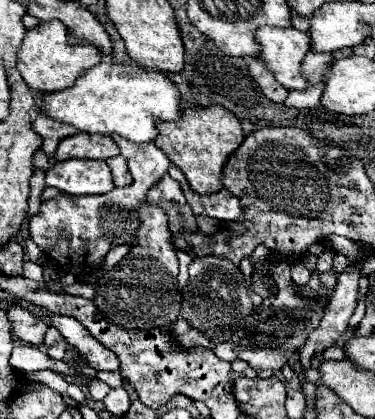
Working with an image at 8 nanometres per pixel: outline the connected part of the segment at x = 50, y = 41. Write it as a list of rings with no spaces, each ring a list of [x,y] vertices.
[[[60,20],[42,22],[36,28],[28,30],[18,52],[20,52],[18,54],[18,72],[22,74],[26,84],[32,90],[46,92],[46,94],[70,88],[86,70],[102,62],[102,56],[104,56],[100,48],[94,48],[94,44],[90,42],[72,44],[70,32]]]

